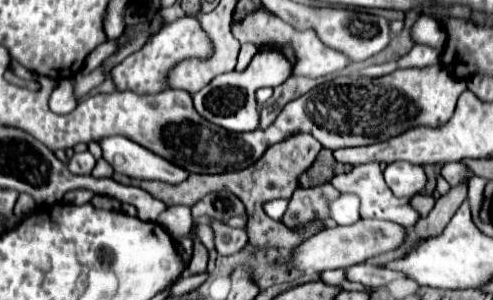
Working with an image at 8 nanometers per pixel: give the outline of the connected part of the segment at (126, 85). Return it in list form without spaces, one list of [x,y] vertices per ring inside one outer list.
[[[184,16],[171,27],[162,27],[160,35],[150,37],[142,49],[132,53],[122,63],[110,71],[116,91],[134,91],[138,95],[156,95],[168,89],[166,77],[180,61],[186,59],[208,59],[214,53],[214,45],[210,43],[208,35],[202,31],[198,20]]]

